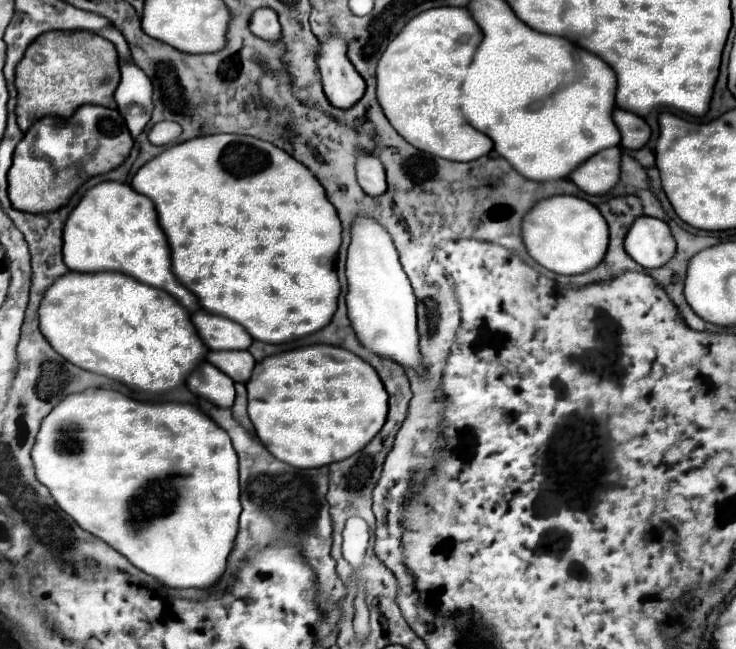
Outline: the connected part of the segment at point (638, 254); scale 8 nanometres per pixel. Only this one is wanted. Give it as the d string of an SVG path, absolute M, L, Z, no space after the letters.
M640 216L626 234L626 252L646 270L662 268L676 254L676 240L666 222Z

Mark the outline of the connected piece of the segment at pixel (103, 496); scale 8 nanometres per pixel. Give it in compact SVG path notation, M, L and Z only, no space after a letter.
M88 388L78 394L66 396L44 420L36 434L36 444L32 448L32 460L36 468L36 478L50 490L54 502L70 514L80 528L102 538L114 550L122 552L136 568L150 574L158 582L168 588L210 588L214 586L228 566L228 556L234 548L234 540L238 534L238 516L240 516L240 484L238 484L238 458L232 448L228 434L212 422L206 414L202 414L192 404L180 402L138 402L128 398L116 390L104 388Z

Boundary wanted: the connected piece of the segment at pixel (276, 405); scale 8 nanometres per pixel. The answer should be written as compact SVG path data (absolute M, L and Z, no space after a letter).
M308 346L264 358L248 388L248 416L260 442L294 468L322 468L360 452L384 426L388 394L374 368L338 346Z

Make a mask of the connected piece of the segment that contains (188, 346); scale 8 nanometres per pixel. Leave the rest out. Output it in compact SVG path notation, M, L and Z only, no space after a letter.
M120 272L64 274L44 294L38 314L42 334L60 356L84 370L114 378L116 382L126 384L130 390L146 396L160 396L184 384L186 376L190 376L190 372L194 372L194 368L206 360L208 352L200 336L194 332L194 324L190 324L190 314L186 308L182 308L170 294L150 288L148 284Z

